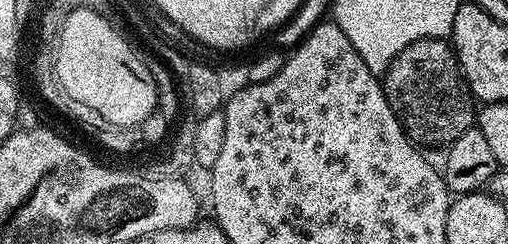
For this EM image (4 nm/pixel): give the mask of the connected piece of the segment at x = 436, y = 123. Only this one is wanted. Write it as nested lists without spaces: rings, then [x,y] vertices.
[[[423,39],[414,45],[406,45],[406,49],[392,59],[392,64],[384,72],[382,86],[405,133],[417,145],[443,148],[474,126],[474,100],[460,74],[460,64],[456,61],[453,48],[445,40]]]

